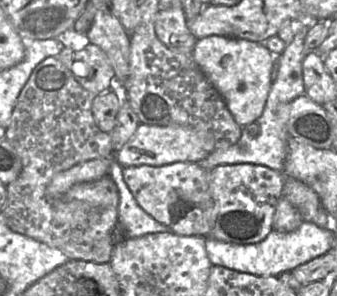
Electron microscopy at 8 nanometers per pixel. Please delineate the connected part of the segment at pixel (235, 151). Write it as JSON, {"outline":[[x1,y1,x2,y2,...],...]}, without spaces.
{"outline":[[308,24,299,25,292,42,286,44,284,50,278,57,277,77,272,82,264,110,256,121,259,125,258,136,251,139,251,141,247,141,247,143,242,147,234,144,226,149,214,150,208,157,197,163,200,167,210,171,218,165,250,163,263,165,282,173,287,156,288,140,290,137,286,130,290,103,299,95,304,94,302,62,308,52,304,45,307,30]]}

